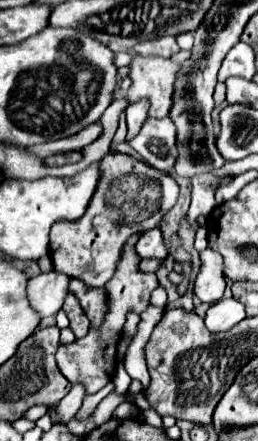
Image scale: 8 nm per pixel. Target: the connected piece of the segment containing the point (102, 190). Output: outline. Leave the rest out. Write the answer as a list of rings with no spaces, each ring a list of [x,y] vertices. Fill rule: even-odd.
[[[109,152],[99,165],[100,179],[87,212],[75,222],[57,222],[51,228],[49,256],[55,272],[63,272],[69,278],[77,278],[85,282],[85,286],[89,288],[105,286],[115,274],[115,266],[127,238],[157,228],[163,214],[177,202],[179,186],[168,173],[147,165],[133,166],[133,162],[135,160],[131,156]],[[131,172],[144,176],[135,176]],[[106,192],[107,196],[105,196]],[[127,222],[137,222],[141,226],[123,226]]]

